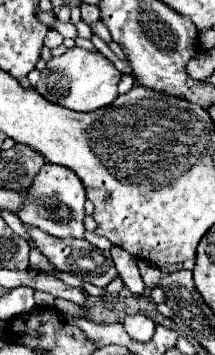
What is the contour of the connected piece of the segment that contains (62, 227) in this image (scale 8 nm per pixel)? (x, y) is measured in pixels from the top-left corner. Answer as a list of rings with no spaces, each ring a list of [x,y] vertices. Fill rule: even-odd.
[[[45,164],[39,170],[39,174],[33,178],[33,184],[25,190],[25,204],[21,206],[21,212],[17,212],[17,216],[25,226],[39,228],[43,232],[49,232],[51,236],[83,238],[85,236],[85,226],[83,226],[85,200],[87,200],[85,188],[73,170],[65,166]]]

